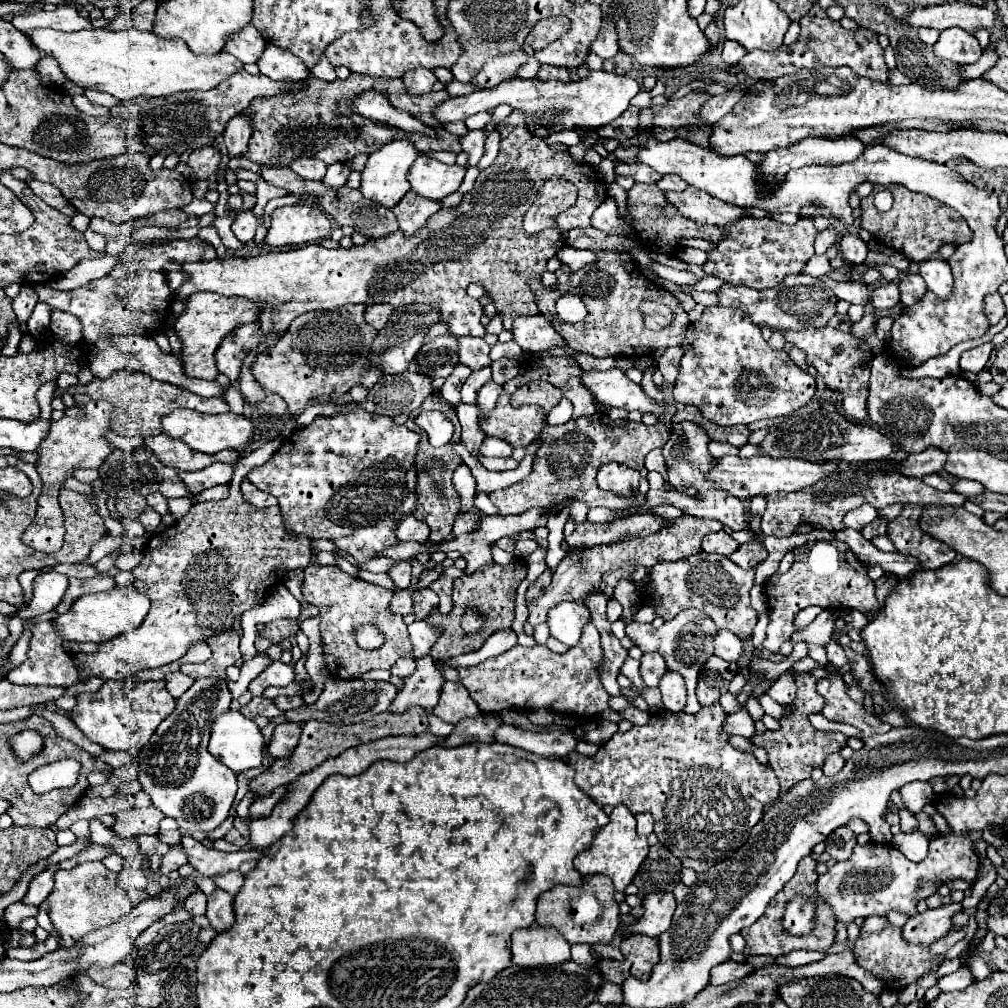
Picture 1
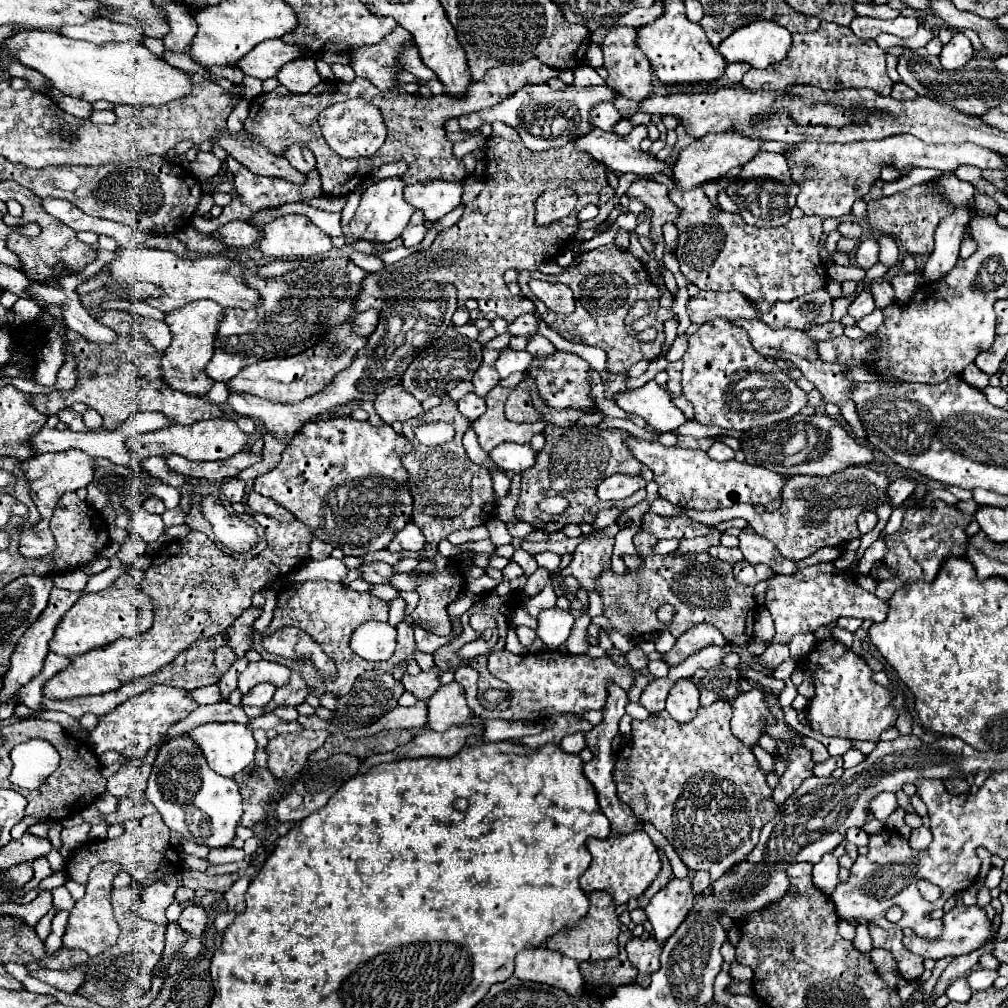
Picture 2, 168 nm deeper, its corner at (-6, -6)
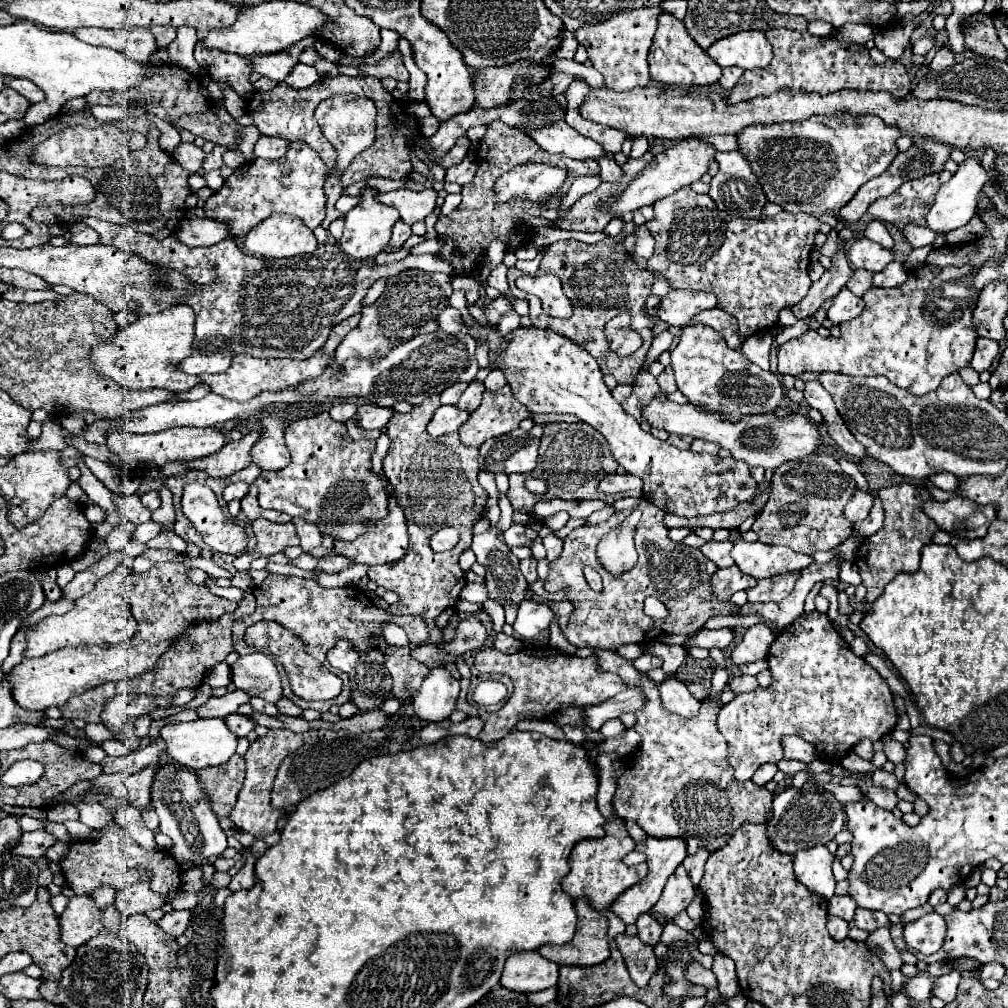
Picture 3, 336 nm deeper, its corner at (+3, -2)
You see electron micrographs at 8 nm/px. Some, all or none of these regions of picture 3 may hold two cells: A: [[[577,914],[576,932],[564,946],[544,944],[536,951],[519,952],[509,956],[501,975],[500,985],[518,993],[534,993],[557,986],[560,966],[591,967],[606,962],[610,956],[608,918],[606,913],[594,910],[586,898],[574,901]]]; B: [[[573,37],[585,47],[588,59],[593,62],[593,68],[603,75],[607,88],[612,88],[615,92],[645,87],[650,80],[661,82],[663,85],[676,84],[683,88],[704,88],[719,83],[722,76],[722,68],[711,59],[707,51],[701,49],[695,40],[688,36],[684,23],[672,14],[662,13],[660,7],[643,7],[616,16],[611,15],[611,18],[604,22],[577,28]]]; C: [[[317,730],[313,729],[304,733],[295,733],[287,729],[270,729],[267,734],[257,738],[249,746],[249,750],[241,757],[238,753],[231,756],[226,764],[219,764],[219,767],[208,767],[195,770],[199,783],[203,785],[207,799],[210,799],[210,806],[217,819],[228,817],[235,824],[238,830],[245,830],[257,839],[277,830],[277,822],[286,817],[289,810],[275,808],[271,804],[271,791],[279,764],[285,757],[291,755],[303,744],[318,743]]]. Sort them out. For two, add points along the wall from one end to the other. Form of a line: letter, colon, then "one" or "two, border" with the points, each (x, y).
A: two, border (536, 951), (550, 961), (554, 961), (559, 967)
B: two, border (662, 13), (657, 17), (657, 26), (647, 54), (648, 72), (651, 79)
C: two, border (242, 756), (244, 761), (244, 777), (236, 797), (236, 802), (228, 816)

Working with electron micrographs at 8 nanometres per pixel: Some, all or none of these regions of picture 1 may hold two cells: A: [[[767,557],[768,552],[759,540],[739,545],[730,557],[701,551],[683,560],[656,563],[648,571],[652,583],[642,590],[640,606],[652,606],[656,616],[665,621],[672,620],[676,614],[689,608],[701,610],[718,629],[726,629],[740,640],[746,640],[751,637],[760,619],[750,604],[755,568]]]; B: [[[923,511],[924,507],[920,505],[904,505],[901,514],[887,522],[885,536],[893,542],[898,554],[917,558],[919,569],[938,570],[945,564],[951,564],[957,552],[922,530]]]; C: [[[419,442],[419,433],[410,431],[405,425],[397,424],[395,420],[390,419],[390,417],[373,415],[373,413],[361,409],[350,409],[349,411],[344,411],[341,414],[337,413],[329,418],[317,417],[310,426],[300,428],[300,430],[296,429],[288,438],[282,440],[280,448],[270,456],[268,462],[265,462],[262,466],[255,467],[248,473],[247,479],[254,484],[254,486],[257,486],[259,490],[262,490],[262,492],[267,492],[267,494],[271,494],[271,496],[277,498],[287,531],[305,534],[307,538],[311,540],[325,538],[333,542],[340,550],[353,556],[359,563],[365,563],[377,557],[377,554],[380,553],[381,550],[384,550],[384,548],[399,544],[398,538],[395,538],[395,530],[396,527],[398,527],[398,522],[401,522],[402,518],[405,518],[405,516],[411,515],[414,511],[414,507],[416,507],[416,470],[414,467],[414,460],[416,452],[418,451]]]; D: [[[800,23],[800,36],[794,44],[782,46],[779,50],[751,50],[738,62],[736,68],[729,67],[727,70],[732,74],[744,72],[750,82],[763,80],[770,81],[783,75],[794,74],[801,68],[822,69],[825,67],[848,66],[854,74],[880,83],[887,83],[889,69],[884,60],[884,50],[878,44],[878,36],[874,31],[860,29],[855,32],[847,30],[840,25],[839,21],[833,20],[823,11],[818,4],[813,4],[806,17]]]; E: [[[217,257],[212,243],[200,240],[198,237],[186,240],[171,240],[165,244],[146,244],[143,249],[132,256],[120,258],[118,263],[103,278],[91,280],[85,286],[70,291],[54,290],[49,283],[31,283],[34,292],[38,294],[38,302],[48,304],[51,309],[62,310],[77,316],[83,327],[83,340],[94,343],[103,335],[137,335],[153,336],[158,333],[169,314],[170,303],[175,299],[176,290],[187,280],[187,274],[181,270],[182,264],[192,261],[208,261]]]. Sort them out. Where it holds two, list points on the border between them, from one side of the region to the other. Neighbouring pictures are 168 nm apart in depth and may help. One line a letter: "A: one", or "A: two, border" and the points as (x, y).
A: two, border (729, 557), (735, 564), (746, 570), (754, 569)
B: one
C: one
D: one
E: one

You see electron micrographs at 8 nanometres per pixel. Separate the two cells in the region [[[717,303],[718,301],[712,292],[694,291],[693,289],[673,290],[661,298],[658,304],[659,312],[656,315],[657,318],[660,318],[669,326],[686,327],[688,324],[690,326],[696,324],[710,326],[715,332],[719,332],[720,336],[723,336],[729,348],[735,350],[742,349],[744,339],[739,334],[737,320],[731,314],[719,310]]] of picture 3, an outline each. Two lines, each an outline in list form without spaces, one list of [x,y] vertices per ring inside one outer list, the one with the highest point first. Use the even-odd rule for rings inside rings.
[[[693,289],[673,290],[659,302],[657,318],[669,326],[686,327],[699,312],[717,307],[717,299],[712,292]]]
[[[711,308],[709,310],[699,312],[698,315],[694,316],[694,319],[690,321],[690,326],[696,324],[703,324],[704,326],[710,326],[715,332],[719,332],[720,336],[723,336],[725,343],[729,348],[738,350],[742,349],[742,344],[744,339],[742,339],[741,334],[739,334],[739,327],[737,320],[719,310],[719,308]]]

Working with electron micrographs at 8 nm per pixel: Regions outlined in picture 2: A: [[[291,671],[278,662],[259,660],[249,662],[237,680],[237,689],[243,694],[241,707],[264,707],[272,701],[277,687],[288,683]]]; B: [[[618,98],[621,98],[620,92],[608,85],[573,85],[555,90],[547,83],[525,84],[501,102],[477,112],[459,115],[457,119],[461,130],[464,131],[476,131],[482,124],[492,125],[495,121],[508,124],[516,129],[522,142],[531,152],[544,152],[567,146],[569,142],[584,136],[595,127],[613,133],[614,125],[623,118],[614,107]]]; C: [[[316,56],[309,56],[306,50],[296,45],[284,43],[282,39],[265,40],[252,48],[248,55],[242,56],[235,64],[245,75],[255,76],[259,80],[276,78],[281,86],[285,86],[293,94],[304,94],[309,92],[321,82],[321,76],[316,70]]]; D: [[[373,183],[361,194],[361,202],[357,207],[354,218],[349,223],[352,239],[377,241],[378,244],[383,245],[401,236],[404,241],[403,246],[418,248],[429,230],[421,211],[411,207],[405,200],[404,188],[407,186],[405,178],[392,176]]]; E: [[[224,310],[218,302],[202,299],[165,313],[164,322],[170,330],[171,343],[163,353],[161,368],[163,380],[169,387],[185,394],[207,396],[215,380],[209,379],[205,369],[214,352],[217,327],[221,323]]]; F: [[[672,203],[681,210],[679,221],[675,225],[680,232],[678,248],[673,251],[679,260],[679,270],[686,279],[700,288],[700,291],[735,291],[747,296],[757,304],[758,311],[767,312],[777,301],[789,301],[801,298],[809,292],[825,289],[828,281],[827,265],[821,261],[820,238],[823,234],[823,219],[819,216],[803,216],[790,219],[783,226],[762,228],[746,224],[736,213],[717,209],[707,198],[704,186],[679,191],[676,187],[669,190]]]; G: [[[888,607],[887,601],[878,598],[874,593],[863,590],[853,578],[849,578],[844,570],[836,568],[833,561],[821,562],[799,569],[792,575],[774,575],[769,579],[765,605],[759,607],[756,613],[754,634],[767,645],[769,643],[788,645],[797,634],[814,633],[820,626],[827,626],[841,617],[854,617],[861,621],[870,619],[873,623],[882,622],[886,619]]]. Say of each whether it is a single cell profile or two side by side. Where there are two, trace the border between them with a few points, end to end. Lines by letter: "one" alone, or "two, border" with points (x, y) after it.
A: two, border (276, 687), (270, 682), (260, 682), (243, 694)
B: two, border (613, 103), (605, 100), (591, 108), (588, 120), (595, 126)
C: two, border (306, 54), (287, 62), (275, 74), (275, 77)
D: two, border (415, 209), (403, 228), (401, 235)
E: one
F: one
G: two, border (765, 605), (773, 619), (774, 632), (771, 642)

